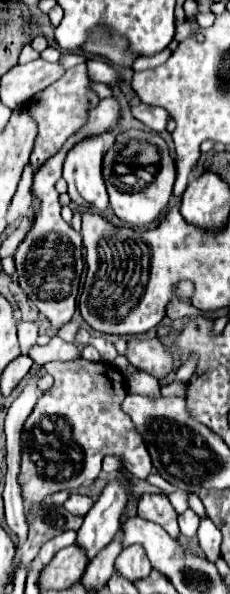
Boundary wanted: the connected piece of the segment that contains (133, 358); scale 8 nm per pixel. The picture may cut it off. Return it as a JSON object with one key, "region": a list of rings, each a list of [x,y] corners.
{"region":[[[130,338],[126,358],[132,366],[152,374],[159,381],[172,372],[174,358],[158,338]]]}

